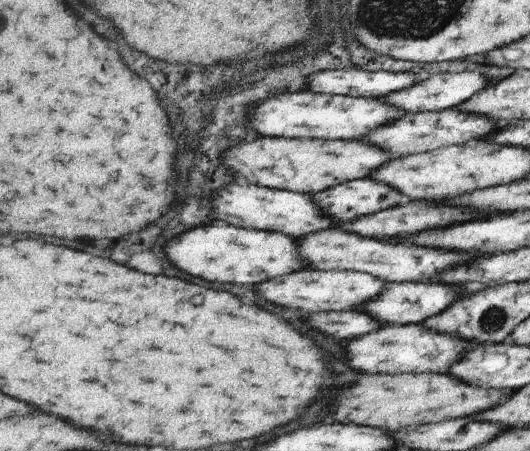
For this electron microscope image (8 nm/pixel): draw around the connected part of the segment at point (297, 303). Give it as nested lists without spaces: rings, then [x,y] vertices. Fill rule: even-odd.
[[[306,269],[292,272],[288,276],[280,276],[280,280],[268,280],[260,284],[262,298],[268,298],[272,304],[280,304],[286,308],[298,308],[304,312],[326,312],[326,310],[352,310],[362,306],[370,298],[378,296],[388,288],[388,283],[377,276],[360,271],[321,271]]]

